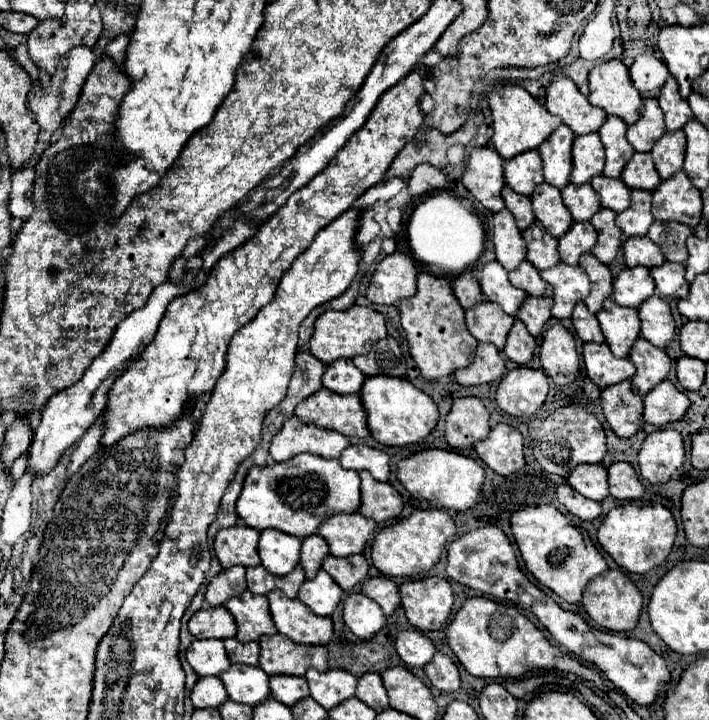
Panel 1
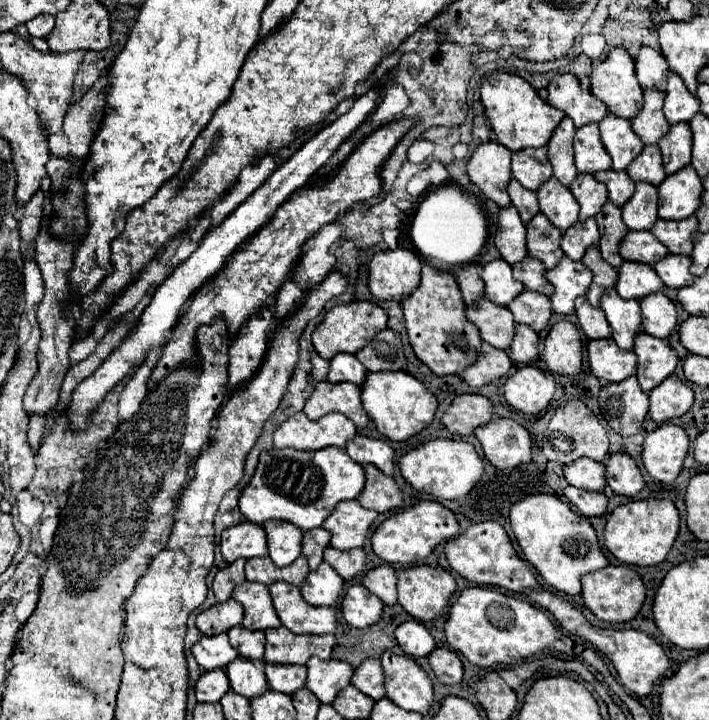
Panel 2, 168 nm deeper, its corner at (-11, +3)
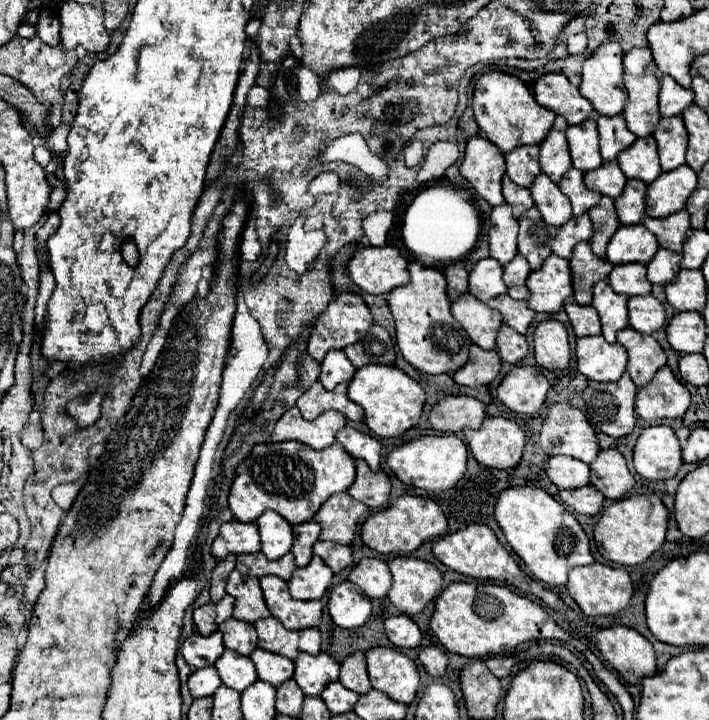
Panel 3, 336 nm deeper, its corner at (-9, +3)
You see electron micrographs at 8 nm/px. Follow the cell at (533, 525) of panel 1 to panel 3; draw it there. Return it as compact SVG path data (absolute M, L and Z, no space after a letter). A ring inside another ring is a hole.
M521 485L501 491L495 499L493 517L501 527L511 549L521 557L527 569L543 583L561 587L573 565L591 565L595 559L589 551L589 539L577 519L549 493L539 487Z

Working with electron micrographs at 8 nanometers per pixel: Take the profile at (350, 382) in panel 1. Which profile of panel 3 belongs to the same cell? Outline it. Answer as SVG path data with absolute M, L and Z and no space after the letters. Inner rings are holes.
M331 349L325 355L325 359L321 361L321 377L319 377L319 381L329 391L339 383L351 381L353 375L355 375L355 367L351 365L351 361L345 357L343 351Z

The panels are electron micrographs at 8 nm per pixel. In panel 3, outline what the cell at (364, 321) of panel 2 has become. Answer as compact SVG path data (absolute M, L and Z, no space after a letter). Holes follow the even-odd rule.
M337 293L333 301L329 301L327 309L317 317L317 323L313 325L307 341L307 353L321 363L329 349L345 349L347 345L361 341L361 337L365 337L371 323L373 323L371 311L357 293Z

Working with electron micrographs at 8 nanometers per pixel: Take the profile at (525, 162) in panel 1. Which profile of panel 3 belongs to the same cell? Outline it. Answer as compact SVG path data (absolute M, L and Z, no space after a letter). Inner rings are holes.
M529 145L529 147L517 147L505 155L505 165L507 165L507 175L519 185L519 187L529 187L533 179L541 173L539 167L539 145Z

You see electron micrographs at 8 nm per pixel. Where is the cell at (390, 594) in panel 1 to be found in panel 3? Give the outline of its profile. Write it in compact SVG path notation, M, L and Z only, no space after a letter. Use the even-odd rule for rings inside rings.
M363 557L351 569L349 581L355 583L367 597L381 599L381 597L387 597L387 591L391 585L391 573L383 559Z

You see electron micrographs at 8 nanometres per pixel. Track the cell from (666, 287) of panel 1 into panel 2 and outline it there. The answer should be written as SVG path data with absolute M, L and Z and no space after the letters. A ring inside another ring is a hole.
M667 255L667 257L663 257L663 261L655 263L657 275L671 289L681 289L685 285L691 285L693 275L691 275L689 267L691 267L689 255Z

